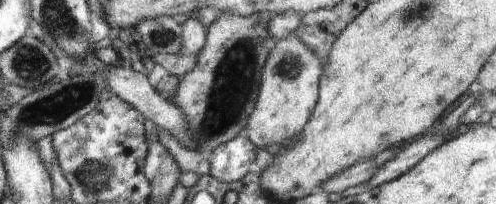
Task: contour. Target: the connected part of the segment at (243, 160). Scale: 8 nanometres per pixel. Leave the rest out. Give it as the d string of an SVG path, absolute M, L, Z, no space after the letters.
M244 133L218 146L208 155L210 174L224 183L240 181L249 173L249 166L256 159L256 146Z

